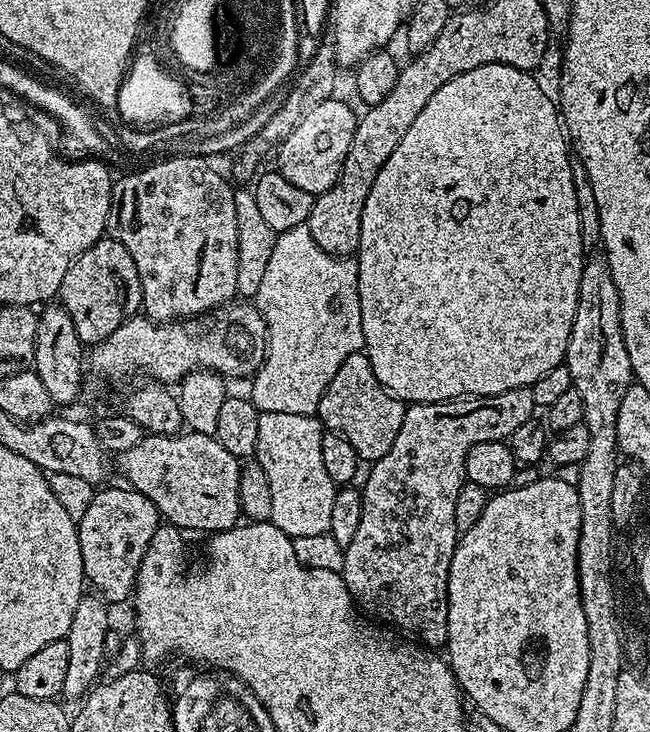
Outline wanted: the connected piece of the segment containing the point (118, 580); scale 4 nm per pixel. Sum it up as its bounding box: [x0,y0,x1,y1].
[78,486,162,606]

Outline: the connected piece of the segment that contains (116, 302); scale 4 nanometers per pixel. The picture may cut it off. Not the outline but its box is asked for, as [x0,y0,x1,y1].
[58,238,144,346]

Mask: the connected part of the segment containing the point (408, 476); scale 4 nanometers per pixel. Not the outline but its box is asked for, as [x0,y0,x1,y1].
[342,388,537,650]

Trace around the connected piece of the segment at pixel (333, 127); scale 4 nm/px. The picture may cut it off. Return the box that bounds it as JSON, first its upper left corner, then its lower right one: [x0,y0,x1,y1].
[275,98,358,197]

